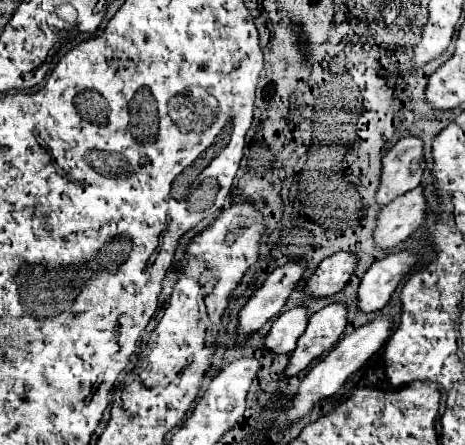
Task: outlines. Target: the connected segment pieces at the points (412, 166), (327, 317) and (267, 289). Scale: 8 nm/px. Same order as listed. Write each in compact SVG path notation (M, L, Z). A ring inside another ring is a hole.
M419 136L401 138L383 158L381 186L377 190L377 202L385 206L393 198L413 190L421 184L425 172L425 150Z
M333 302L309 320L309 326L303 334L303 340L297 342L297 348L291 354L291 364L285 370L287 376L295 376L299 370L307 368L311 360L329 352L341 334L347 328L347 306L343 302Z
M299 260L275 268L265 284L251 296L239 312L239 342L257 332L267 320L275 318L285 306L289 294L299 286L305 274L305 264Z

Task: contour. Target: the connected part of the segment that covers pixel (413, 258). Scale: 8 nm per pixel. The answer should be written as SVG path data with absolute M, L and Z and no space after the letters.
M399 250L373 262L359 284L359 308L363 312L383 308L399 282L417 266L417 262L419 254L411 250Z

